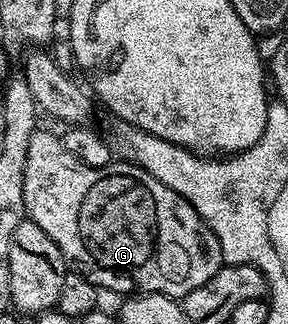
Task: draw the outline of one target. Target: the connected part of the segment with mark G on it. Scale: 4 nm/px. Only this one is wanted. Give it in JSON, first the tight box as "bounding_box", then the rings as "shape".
{"bounding_box":[24,131,224,299],"shape":[[[36,131],[32,135],[32,140],[28,143],[28,159],[24,163],[24,207],[26,208],[26,217],[34,221],[36,227],[40,227],[40,231],[44,231],[44,235],[48,235],[48,239],[52,239],[52,243],[56,243],[56,247],[60,247],[62,256],[77,272],[82,274],[84,279],[88,279],[92,284],[97,285],[99,290],[111,289],[114,293],[122,293],[121,295],[131,292],[131,281],[138,288],[135,290],[139,294],[163,293],[165,297],[181,299],[188,296],[196,287],[208,283],[208,279],[217,275],[224,264],[221,245],[204,219],[197,214],[192,204],[188,203],[188,199],[182,198],[176,191],[172,191],[170,187],[157,181],[151,173],[145,173],[139,165],[135,165],[126,159],[121,159],[122,161],[115,160],[113,163],[99,169],[88,167],[84,163],[80,163],[80,159],[75,159],[73,155],[68,155],[68,151],[64,151],[64,143],[57,132],[55,134],[42,132]]]}

